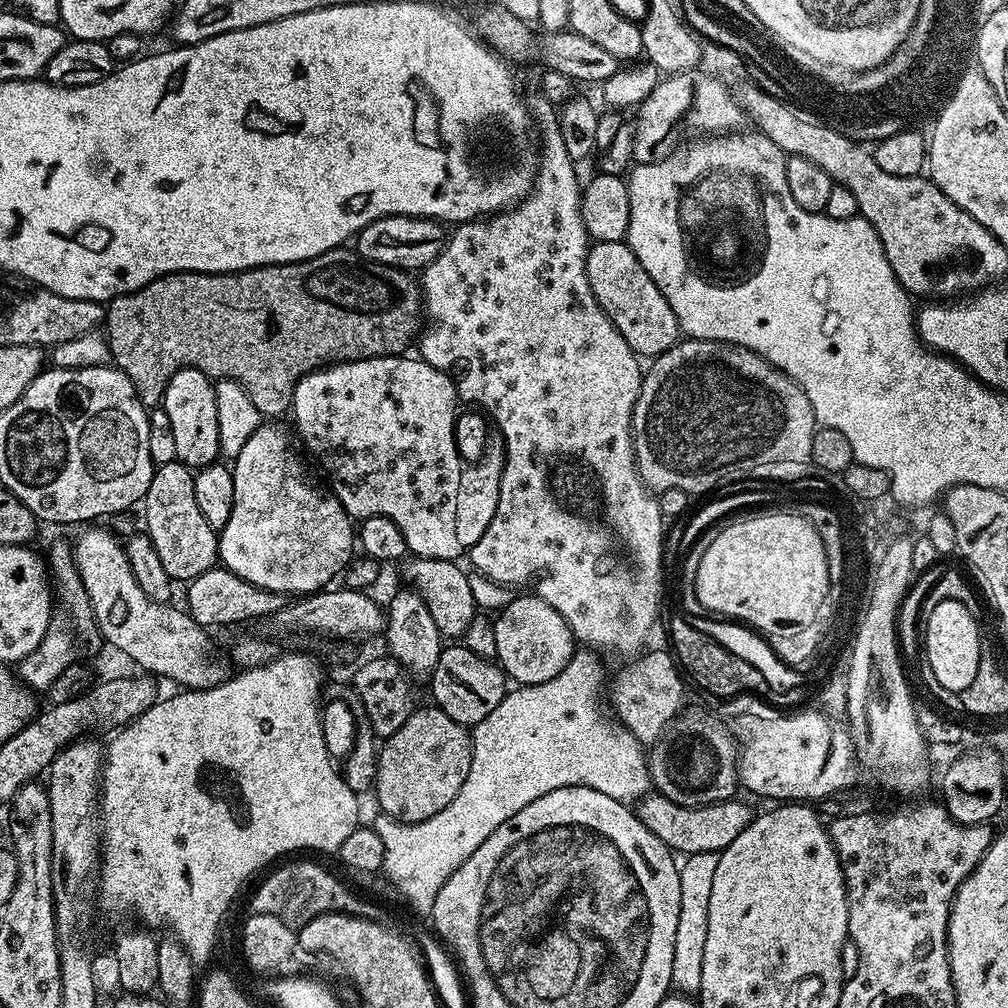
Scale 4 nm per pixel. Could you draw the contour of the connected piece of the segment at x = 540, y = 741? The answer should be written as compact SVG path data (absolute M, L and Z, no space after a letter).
M580 650L554 678L541 684L525 684L517 687L517 692L509 691L481 720L475 721L471 729L472 757L470 774L462 782L462 790L454 794L454 802L434 818L426 818L417 824L402 824L388 816L377 815L374 830L382 838L384 865L382 875L396 887L396 892L416 912L431 913L438 890L446 886L450 874L482 846L502 822L506 822L522 806L550 794L559 788L593 788L610 798L621 802L636 802L647 797L650 792L646 752L627 731L615 732L606 724L596 710L596 683L600 680L600 664L593 653Z

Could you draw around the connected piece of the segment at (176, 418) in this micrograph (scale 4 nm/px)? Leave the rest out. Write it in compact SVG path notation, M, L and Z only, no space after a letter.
M180 368L164 386L162 403L172 435L175 459L193 470L201 470L217 463L221 455L218 430L218 406L215 404L216 384L206 374L193 368Z

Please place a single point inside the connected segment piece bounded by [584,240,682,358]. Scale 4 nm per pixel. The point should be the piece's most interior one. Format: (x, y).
(624, 291)

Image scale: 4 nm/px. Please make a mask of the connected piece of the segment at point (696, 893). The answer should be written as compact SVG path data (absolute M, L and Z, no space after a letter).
M704 852L704 858L697 858L693 853L688 860L688 870L679 871L679 927L674 934L674 957L671 962L672 986L682 994L697 993L701 986L702 950L706 942L710 886L714 882L714 870L717 869L719 855Z

